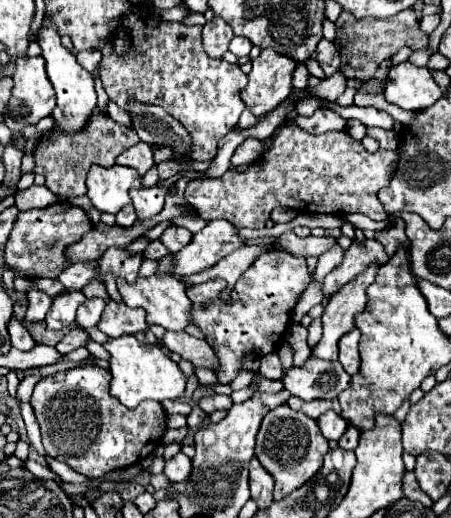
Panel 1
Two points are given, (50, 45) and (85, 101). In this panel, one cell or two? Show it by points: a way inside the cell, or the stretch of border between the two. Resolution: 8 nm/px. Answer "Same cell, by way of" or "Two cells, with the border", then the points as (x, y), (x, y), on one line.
Same cell, by way of (65, 74)

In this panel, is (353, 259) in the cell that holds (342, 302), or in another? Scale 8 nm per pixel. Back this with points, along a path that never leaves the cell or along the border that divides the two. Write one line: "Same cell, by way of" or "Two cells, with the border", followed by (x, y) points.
Two cells, with the border (329, 299), (335, 296), (345, 285), (354, 281), (361, 273), (364, 273), (364, 270), (367, 270), (372, 264), (376, 263), (380, 266)

